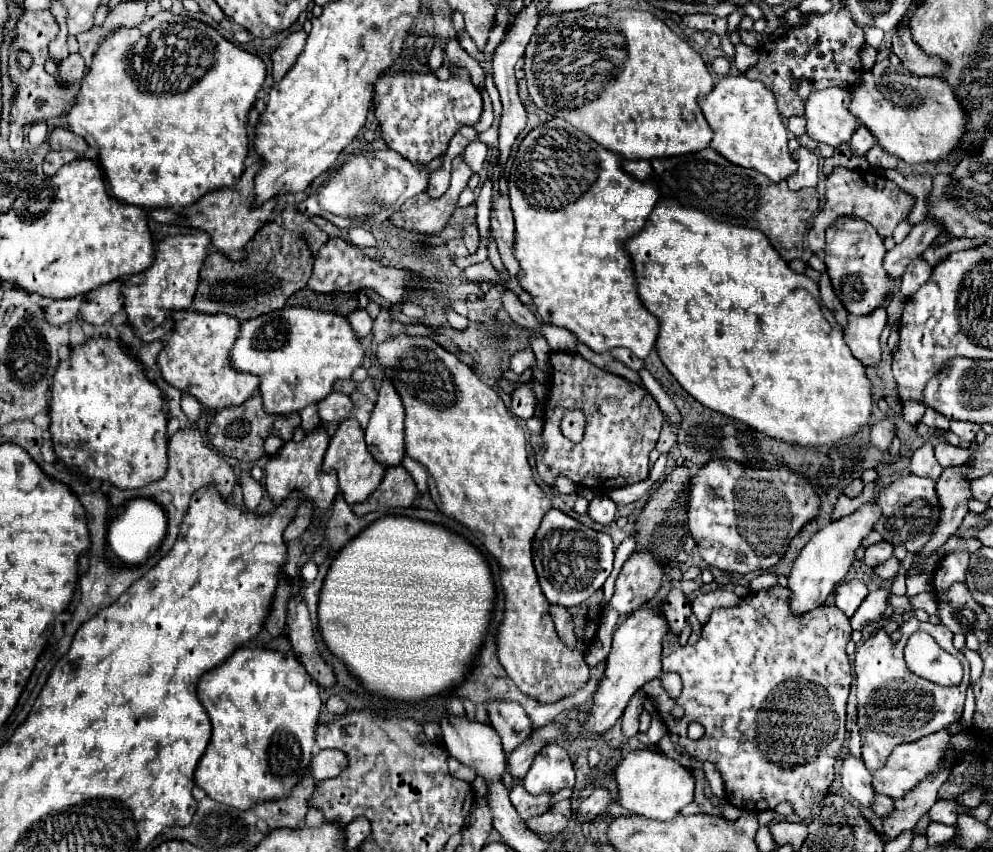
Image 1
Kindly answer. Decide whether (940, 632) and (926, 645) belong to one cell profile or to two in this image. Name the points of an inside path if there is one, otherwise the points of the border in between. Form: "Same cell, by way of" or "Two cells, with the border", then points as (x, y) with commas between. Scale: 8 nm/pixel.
Two cells, with the border (962, 667), (959, 658), (945, 651), (935, 641), (935, 638), (931, 637), (927, 632), (918, 631), (913, 633), (908, 638), (904, 648)

